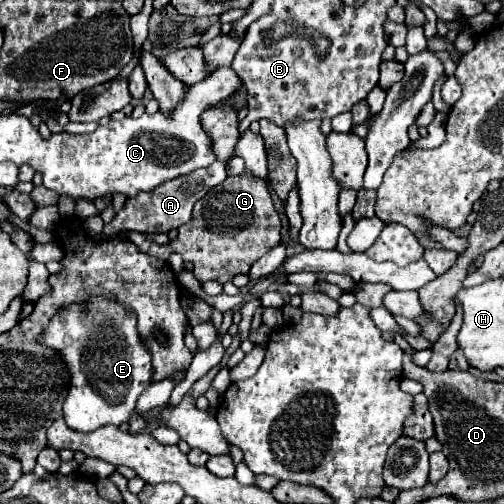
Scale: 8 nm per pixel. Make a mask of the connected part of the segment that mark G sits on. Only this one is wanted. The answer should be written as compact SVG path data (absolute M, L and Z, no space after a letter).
M245 172L241 176L227 176L223 184L211 188L205 198L195 204L191 222L179 228L179 236L171 244L159 246L137 232L129 232L129 240L137 244L141 252L161 260L167 260L173 252L181 254L185 262L193 262L195 276L201 284L207 280L225 284L237 274L247 274L255 260L281 242L281 222L265 180Z

